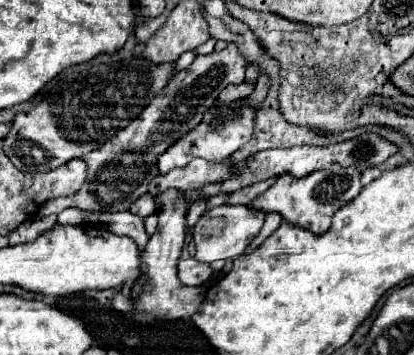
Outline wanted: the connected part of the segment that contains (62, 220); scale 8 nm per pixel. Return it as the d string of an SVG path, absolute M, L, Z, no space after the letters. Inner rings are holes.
M64 210L58 214L56 224L82 224L88 218L88 212L80 212L80 210Z

